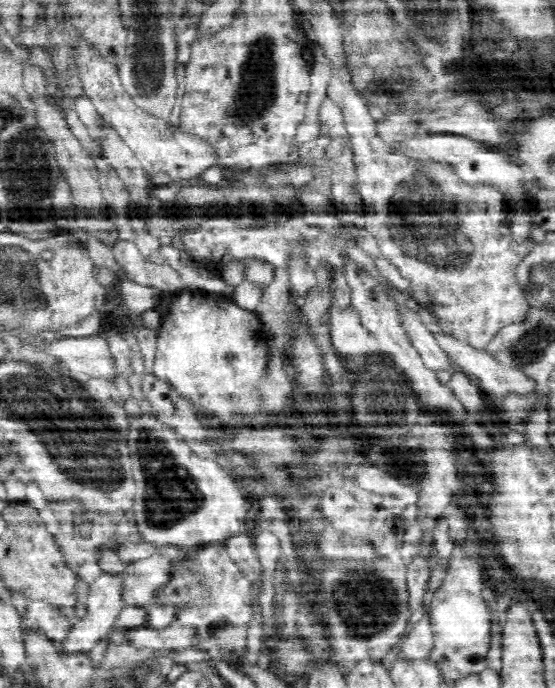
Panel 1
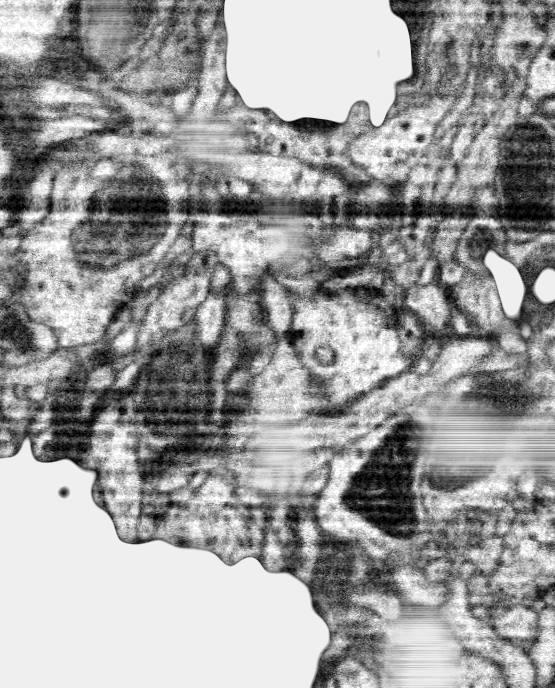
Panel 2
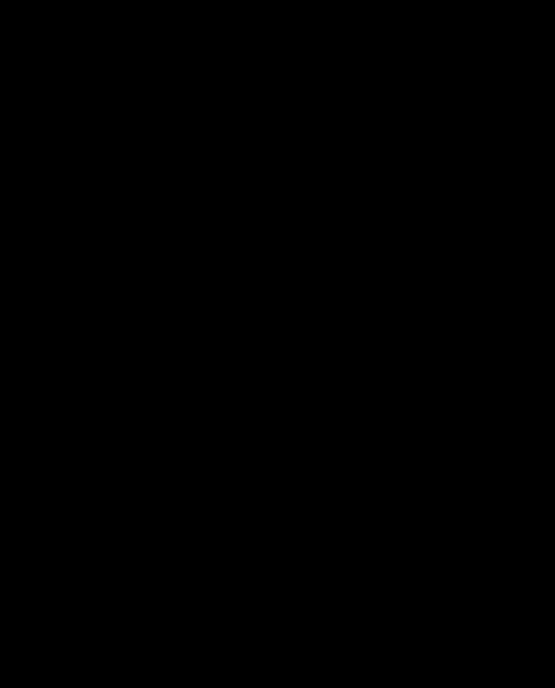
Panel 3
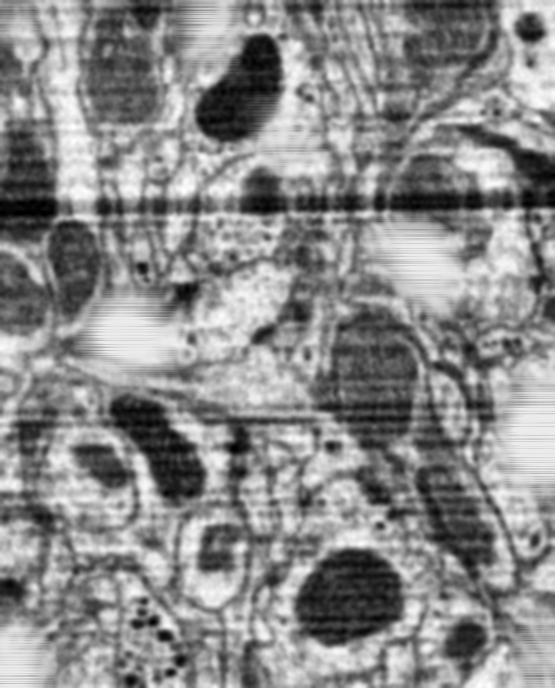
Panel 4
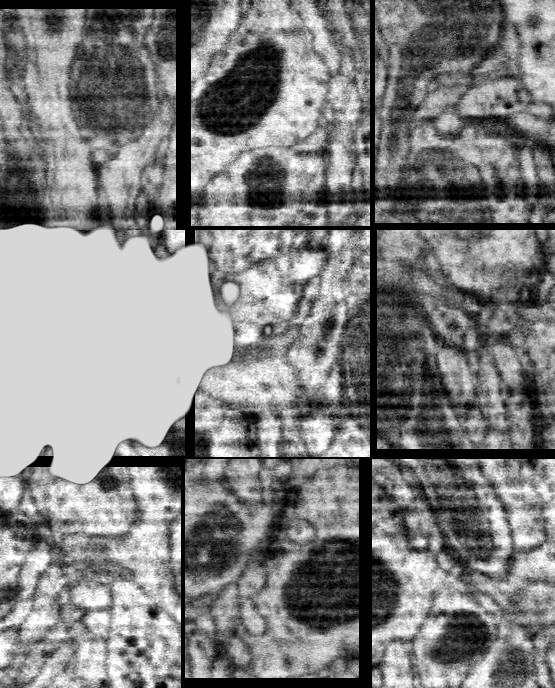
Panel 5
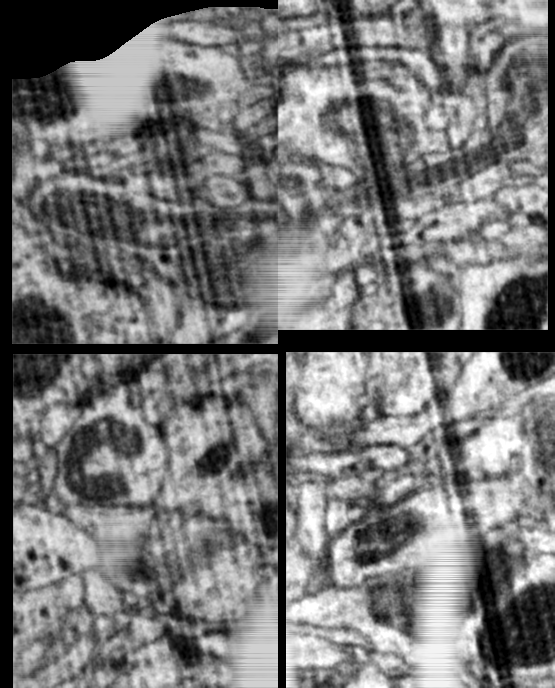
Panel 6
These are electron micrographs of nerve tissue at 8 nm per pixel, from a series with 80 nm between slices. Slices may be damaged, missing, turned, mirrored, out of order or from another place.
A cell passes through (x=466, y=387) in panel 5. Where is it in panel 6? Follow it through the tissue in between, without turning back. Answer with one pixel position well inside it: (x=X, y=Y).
(x=224, y=191)

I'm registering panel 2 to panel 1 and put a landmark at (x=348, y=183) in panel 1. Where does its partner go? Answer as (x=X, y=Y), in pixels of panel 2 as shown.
(x=206, y=183)

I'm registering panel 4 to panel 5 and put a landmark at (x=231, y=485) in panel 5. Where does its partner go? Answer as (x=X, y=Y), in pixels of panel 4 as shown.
(x=242, y=496)

